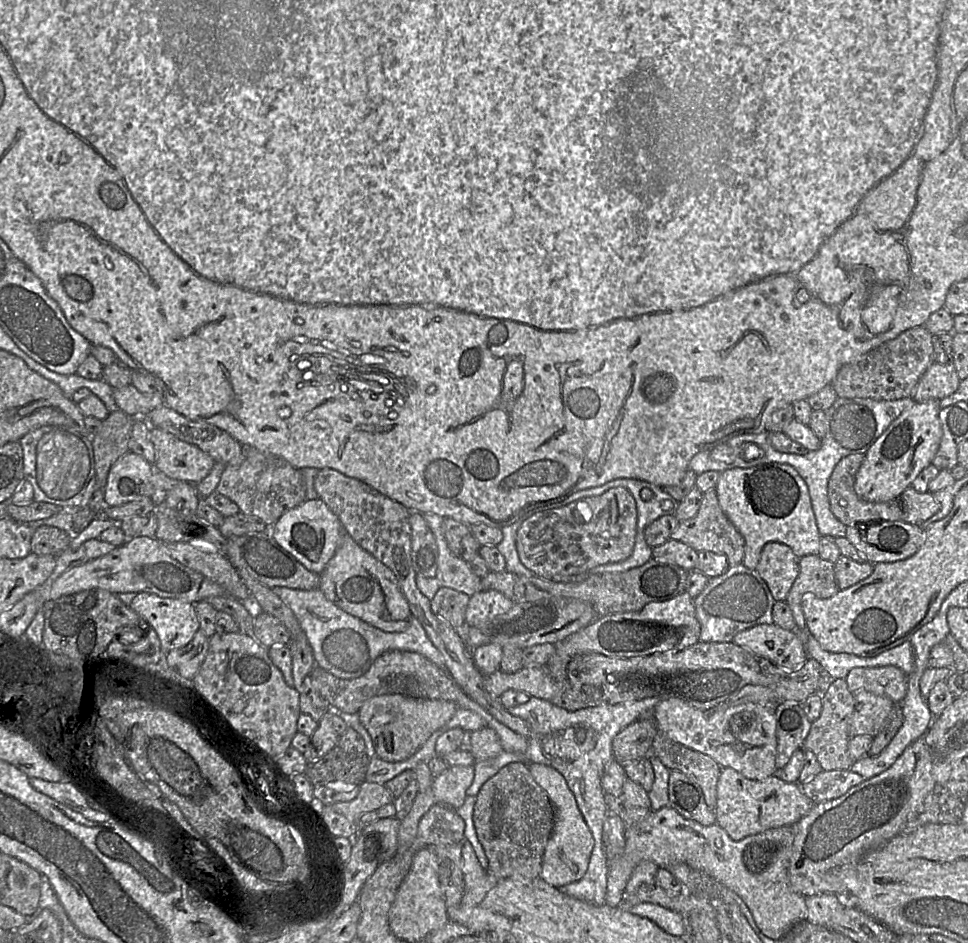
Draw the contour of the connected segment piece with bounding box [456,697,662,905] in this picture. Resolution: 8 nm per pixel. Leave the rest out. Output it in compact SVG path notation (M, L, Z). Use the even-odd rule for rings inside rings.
M531 697L528 702L507 709L511 715L523 719L530 727L526 752L521 755L502 750L494 758L475 762L473 765L475 770L473 782L467 789L464 803L456 810L457 814L466 823L464 838L473 847L481 866L486 870L488 860L478 840L473 823L475 796L487 780L510 763L522 762L529 764L534 762L545 764L555 768L564 776L594 838L594 848L585 875L578 881L560 887L559 890L568 896L588 903L604 904L608 882L608 860L603 848L602 832L604 821L608 816L608 807L606 794L601 785L601 778L605 766L614 759L612 747L614 737L630 724L643 719L644 715L650 714L653 708L661 701L659 697L652 697L639 701L568 711L546 700Z

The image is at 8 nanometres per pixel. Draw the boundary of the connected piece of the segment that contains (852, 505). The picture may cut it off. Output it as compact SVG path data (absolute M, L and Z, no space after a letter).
M851 454L842 458L833 469L829 478L827 492L830 509L834 516L845 526L863 527L864 524L881 521L903 521L903 509L898 499L888 502L870 502L858 497L854 490L855 475L863 462L865 454Z

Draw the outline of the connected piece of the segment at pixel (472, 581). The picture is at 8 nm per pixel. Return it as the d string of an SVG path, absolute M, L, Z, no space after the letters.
M425 513L423 519L435 538L438 550L435 578L440 582L441 587L454 589L468 596L482 591L482 578L470 570L466 561L453 555L449 550L443 531L444 518L433 513Z

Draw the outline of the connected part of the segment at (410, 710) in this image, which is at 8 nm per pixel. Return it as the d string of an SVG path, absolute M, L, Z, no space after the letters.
M386 694L365 701L357 714L371 737L376 756L386 762L400 762L412 756L435 731L449 722L457 708L453 701Z

